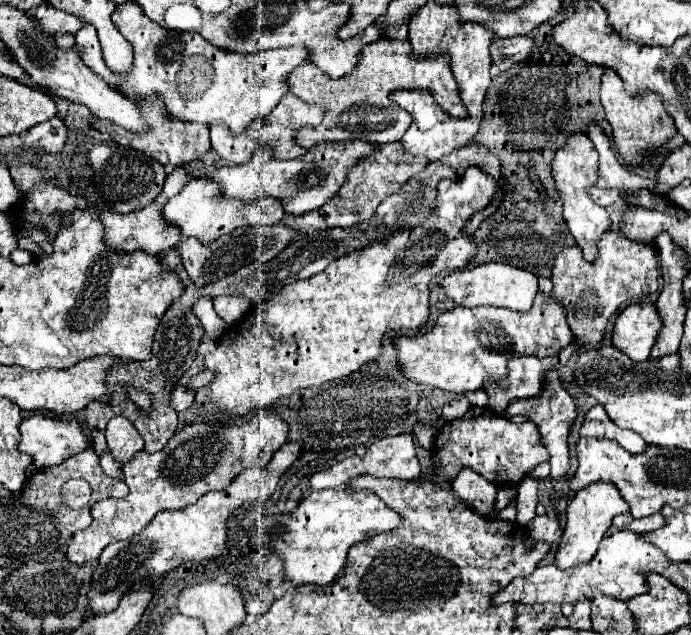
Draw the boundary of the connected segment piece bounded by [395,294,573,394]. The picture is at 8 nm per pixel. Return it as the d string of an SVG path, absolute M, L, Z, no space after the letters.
M537 294L529 312L513 312L495 306L457 306L439 316L437 326L421 338L401 336L395 342L399 366L417 384L433 386L451 394L475 392L487 380L501 380L509 374L509 356L547 358L559 354L573 342L573 332L565 320L565 310L551 298Z

